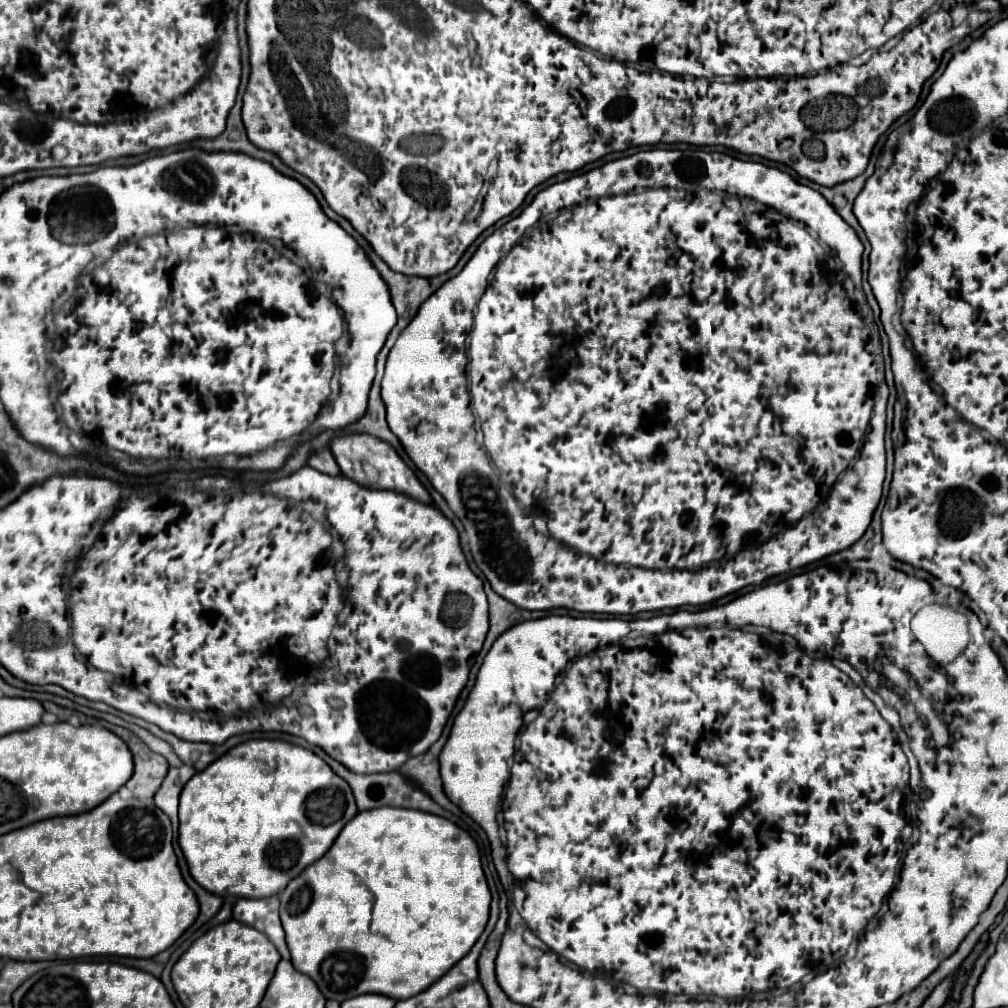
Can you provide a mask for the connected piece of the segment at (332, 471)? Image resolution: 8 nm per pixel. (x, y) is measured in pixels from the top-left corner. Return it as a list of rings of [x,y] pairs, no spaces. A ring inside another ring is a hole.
[[[328,449],[316,451],[316,453],[308,459],[308,465],[314,467],[314,469],[318,469],[318,471],[322,471],[322,473],[326,473],[326,475],[332,475],[332,477],[340,475],[340,467],[338,467],[334,455],[332,455]]]

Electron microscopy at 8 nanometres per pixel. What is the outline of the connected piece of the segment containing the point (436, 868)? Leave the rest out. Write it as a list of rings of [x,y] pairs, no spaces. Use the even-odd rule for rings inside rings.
[[[378,807],[378,809],[360,811],[352,821],[348,821],[346,827],[340,831],[340,835],[336,837],[336,841],[332,843],[332,847],[328,849],[328,853],[316,863],[308,865],[296,879],[288,883],[288,887],[280,895],[280,919],[286,931],[286,943],[288,943],[294,967],[300,973],[308,975],[318,985],[318,989],[324,993],[326,999],[344,1001],[362,993],[380,993],[400,1001],[400,999],[410,999],[420,991],[428,989],[434,981],[438,981],[450,967],[454,967],[456,961],[460,961],[472,949],[472,945],[482,935],[488,923],[490,901],[492,901],[492,895],[482,871],[480,849],[464,829],[460,829],[458,825],[454,825],[444,817],[438,817],[426,811]]]

